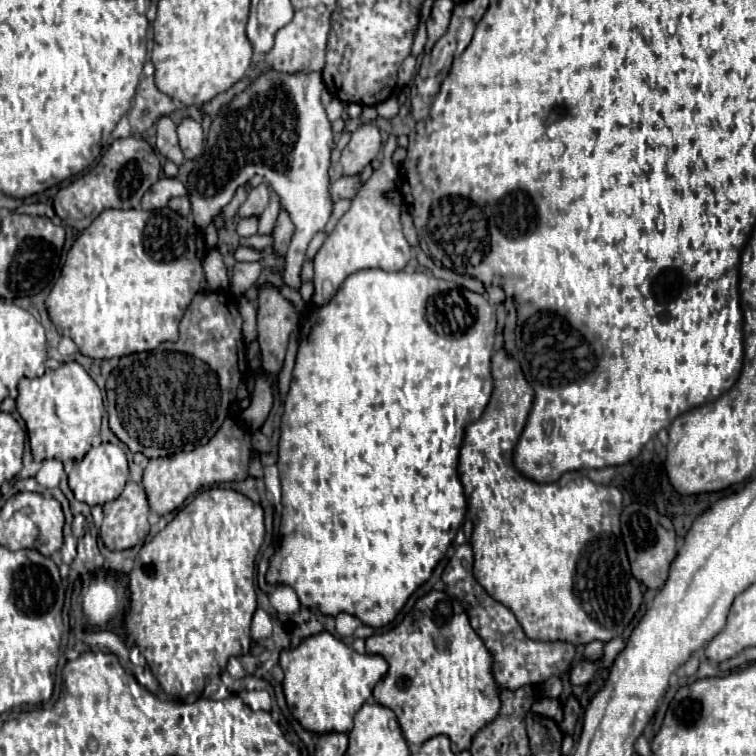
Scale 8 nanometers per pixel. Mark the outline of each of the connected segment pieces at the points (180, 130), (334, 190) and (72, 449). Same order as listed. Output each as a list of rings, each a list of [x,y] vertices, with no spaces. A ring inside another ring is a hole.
[[[185,118],[177,126],[177,136],[179,136],[179,146],[181,146],[181,150],[183,150],[187,160],[191,160],[191,158],[201,154],[203,142],[205,142],[205,134],[203,134],[203,128],[201,128],[201,124],[197,120]]]
[[[343,176],[331,186],[331,198],[333,198],[333,202],[343,200],[343,198],[353,200],[355,194],[359,192],[359,188],[361,188],[359,176]]]
[[[77,362],[61,364],[41,378],[23,378],[18,384],[17,411],[25,420],[29,445],[35,462],[57,458],[61,462],[81,460],[91,448],[93,436],[99,434],[104,414],[99,386]]]

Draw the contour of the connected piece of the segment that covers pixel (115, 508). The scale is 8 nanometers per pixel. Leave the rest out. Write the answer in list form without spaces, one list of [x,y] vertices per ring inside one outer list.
[[[127,482],[117,500],[103,504],[103,524],[99,536],[109,550],[127,550],[149,534],[149,504],[141,484]]]

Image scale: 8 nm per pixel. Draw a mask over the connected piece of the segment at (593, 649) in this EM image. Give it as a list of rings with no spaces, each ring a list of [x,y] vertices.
[[[595,640],[587,644],[583,650],[583,658],[589,662],[597,662],[601,660],[601,656],[603,656],[603,644],[600,641]]]

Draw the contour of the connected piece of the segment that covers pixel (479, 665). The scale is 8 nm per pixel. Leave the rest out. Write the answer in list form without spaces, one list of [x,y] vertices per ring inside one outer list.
[[[431,590],[429,594],[421,596],[411,612],[393,630],[367,638],[365,650],[367,654],[383,656],[389,664],[385,678],[381,678],[373,690],[373,698],[377,704],[387,706],[397,714],[403,736],[411,744],[423,744],[433,736],[445,734],[451,740],[453,752],[459,754],[463,750],[469,750],[473,736],[499,712],[499,696],[491,672],[491,654],[483,646],[479,634],[475,634],[471,628],[465,610],[445,592]]]

